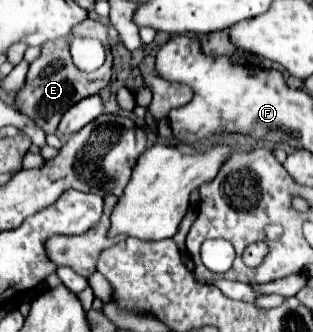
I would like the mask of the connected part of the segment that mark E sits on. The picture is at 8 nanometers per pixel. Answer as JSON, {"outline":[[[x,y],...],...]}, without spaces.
{"outline":[[[84,20],[80,22],[80,26],[76,26],[74,30],[76,36],[90,36],[90,38],[98,38],[104,46],[106,46],[106,62],[96,70],[96,72],[82,72],[72,64],[70,52],[66,48],[66,42],[46,42],[42,46],[40,56],[30,64],[28,76],[26,76],[26,84],[20,90],[20,94],[16,94],[16,108],[30,116],[46,134],[54,134],[64,112],[74,106],[76,102],[80,102],[86,96],[98,94],[102,88],[106,88],[110,84],[110,76],[112,76],[112,52],[110,52],[110,42],[108,42],[108,34],[106,34],[106,26],[100,20]]]}

